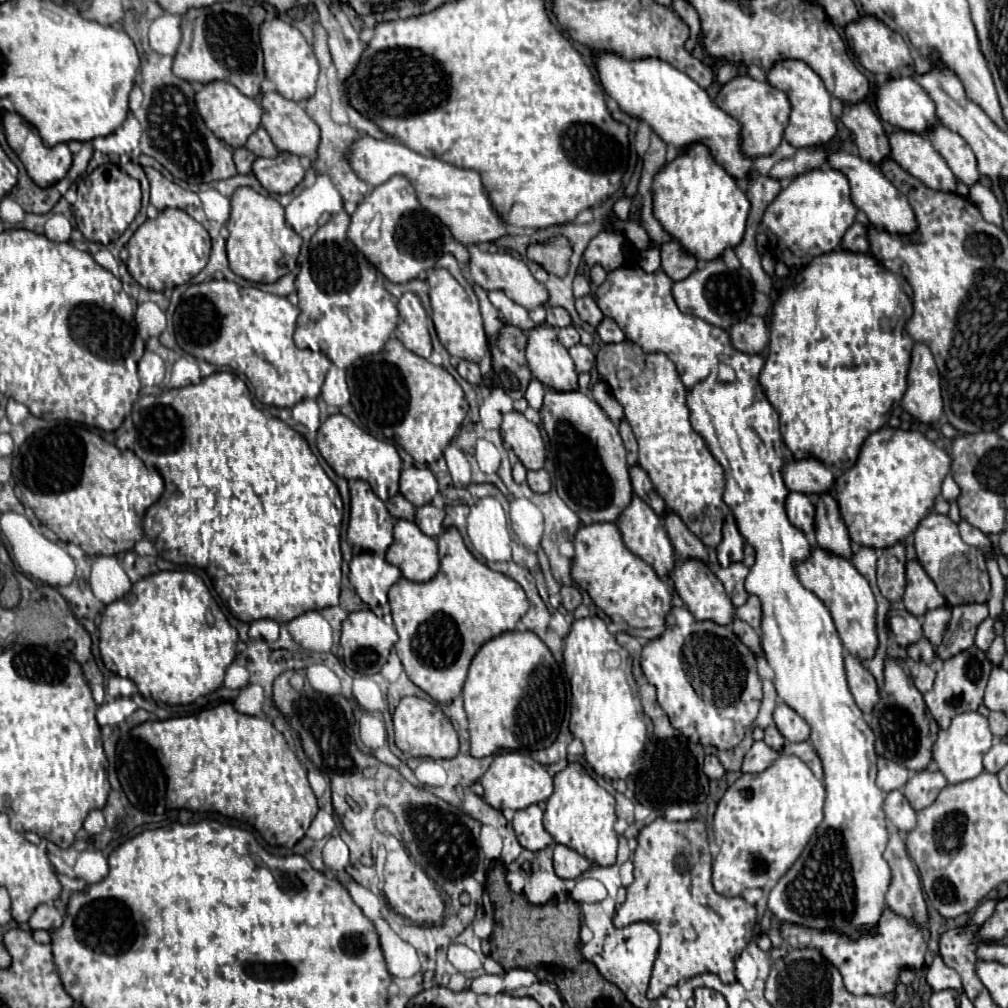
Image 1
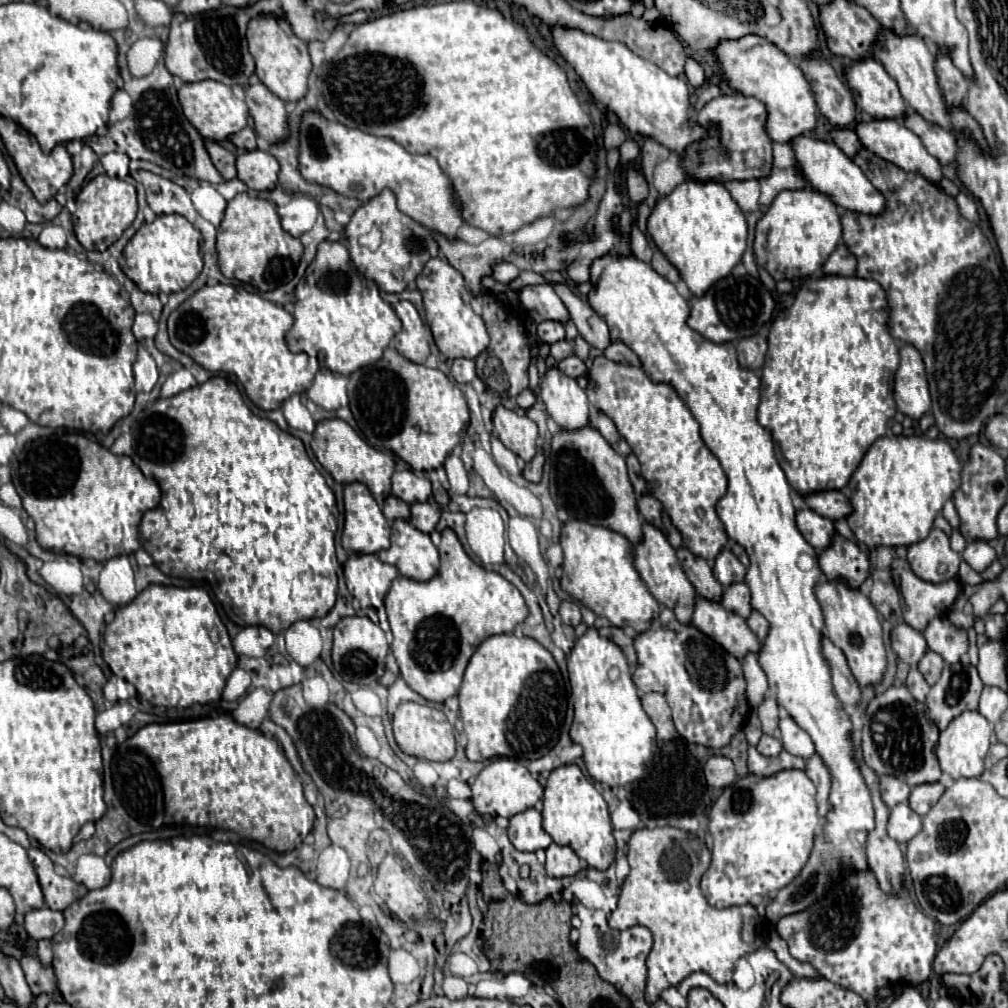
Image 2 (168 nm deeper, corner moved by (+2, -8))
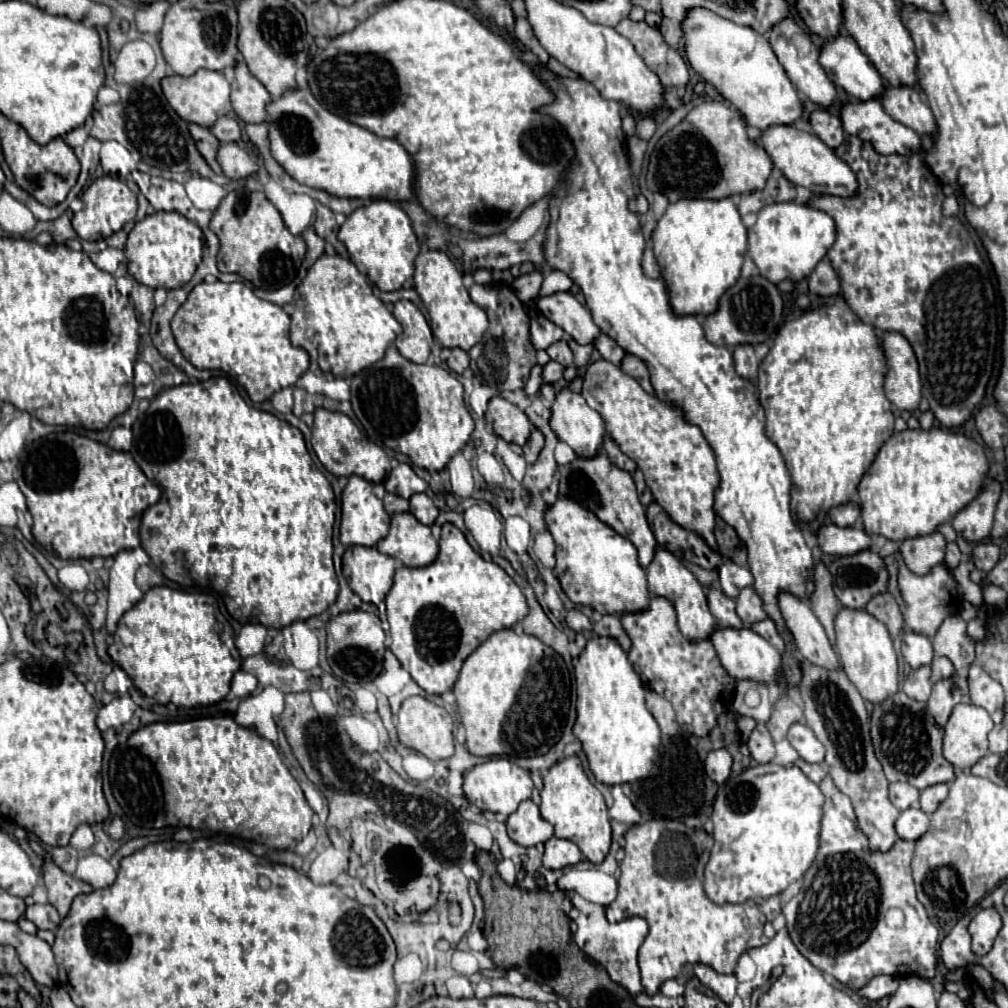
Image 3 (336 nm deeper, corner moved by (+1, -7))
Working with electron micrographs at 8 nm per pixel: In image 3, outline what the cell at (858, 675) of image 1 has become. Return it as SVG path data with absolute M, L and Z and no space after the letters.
M781 592L777 596L777 606L801 658L827 670L839 668L839 658L809 604L789 592Z

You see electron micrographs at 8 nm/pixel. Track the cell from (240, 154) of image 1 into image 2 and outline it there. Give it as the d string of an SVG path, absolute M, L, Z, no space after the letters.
M206 141L206 149L210 153L214 167L220 171L220 175L224 179L234 179L236 177L236 155L214 141Z

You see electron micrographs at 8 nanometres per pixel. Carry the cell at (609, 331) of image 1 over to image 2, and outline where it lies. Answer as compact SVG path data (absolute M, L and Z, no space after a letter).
M610 341L610 345L604 349L604 355L610 361L622 361L622 363L630 363L630 365L640 365L636 353L626 347L622 341Z

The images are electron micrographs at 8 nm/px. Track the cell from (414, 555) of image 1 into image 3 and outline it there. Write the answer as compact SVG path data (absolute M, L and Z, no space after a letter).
M401 512L401 514L391 516L391 530L385 538L381 538L377 542L377 550L401 560L403 566L427 566L435 560L435 556L439 552L439 544L433 538L429 526L421 524L411 512Z

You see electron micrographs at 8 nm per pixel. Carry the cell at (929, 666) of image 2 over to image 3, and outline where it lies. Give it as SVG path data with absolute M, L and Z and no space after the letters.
M935 656L933 664L931 664L931 670L933 670L933 674L931 674L931 680L933 680L933 682L947 680L947 678L951 678L953 672L955 672L951 660L949 660L949 658L943 658L943 656Z

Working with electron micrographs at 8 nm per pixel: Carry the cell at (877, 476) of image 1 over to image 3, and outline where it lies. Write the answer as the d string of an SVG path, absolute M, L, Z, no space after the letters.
M933 426L931 430L903 430L895 432L879 450L873 466L867 470L859 484L861 498L861 518L869 534L881 534L889 540L905 540L913 536L931 534L939 524L955 518L969 502L973 502L985 488L985 476L989 462L981 444L961 432L949 428Z

